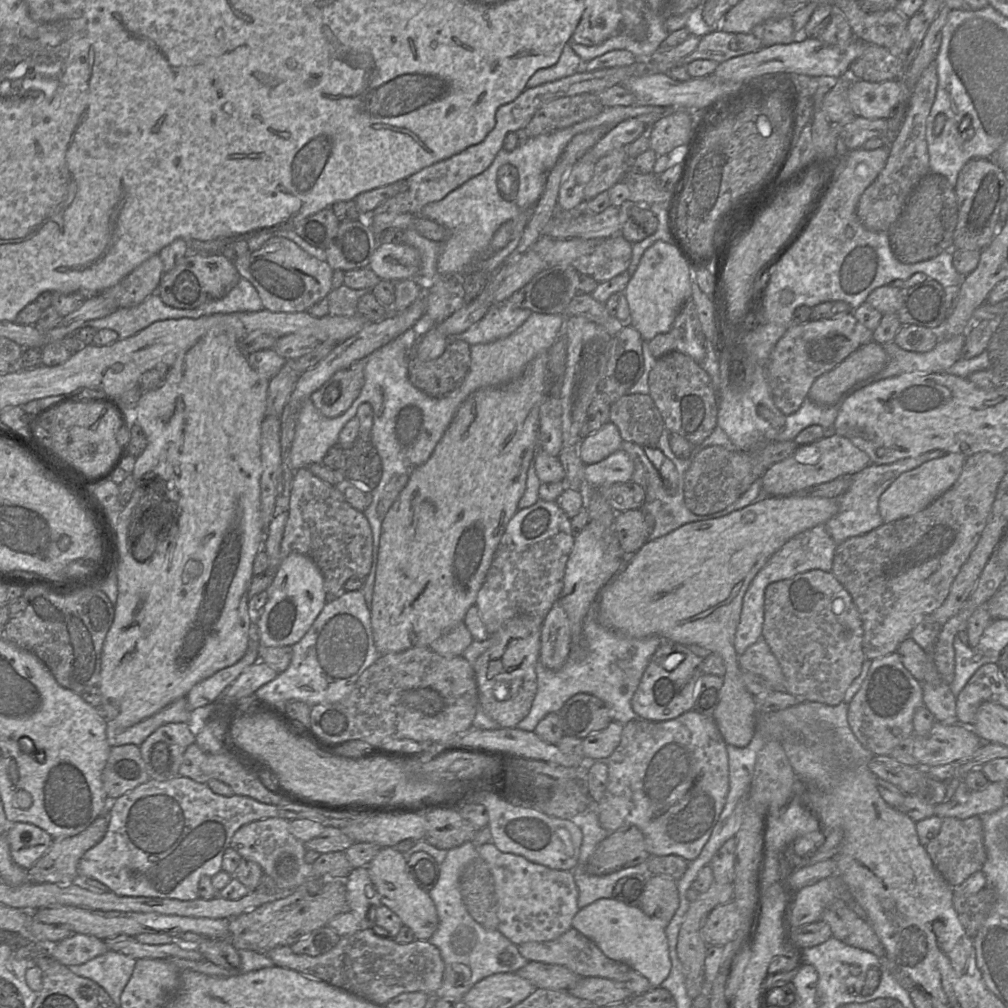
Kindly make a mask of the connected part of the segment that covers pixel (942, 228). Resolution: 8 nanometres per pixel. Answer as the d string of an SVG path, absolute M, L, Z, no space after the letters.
M930 171L914 188L902 213L888 230L893 255L901 263L913 264L929 260L952 249L957 221L955 187L946 177Z

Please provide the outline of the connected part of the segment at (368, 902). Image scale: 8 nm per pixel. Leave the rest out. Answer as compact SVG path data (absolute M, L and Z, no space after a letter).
M366 866L354 868L344 880L347 902L354 915L360 917L362 929L368 928L368 913L371 907L381 905L378 891L373 884Z

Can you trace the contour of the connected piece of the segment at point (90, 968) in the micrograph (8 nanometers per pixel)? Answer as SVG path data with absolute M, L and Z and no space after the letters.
M108 950L83 964L70 966L70 970L76 976L96 982L120 1007L121 993L133 973L135 963L136 959L131 956Z

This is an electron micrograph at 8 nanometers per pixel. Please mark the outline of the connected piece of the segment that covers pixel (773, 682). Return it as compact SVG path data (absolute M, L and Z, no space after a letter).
M762 637L739 656L739 664L742 670L763 677L775 691L786 692L781 667Z

